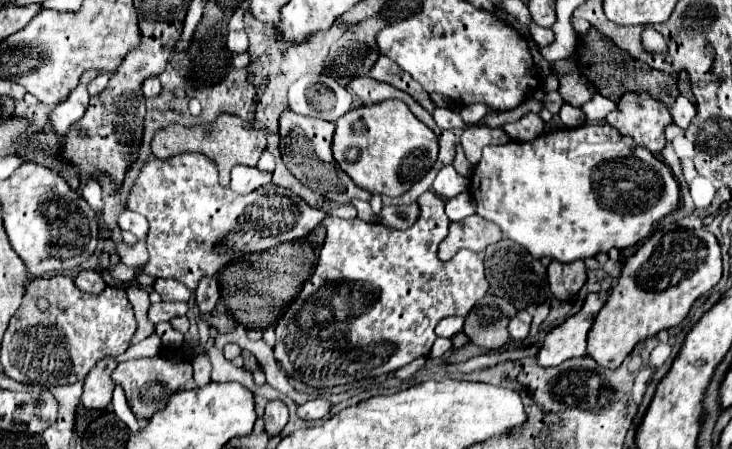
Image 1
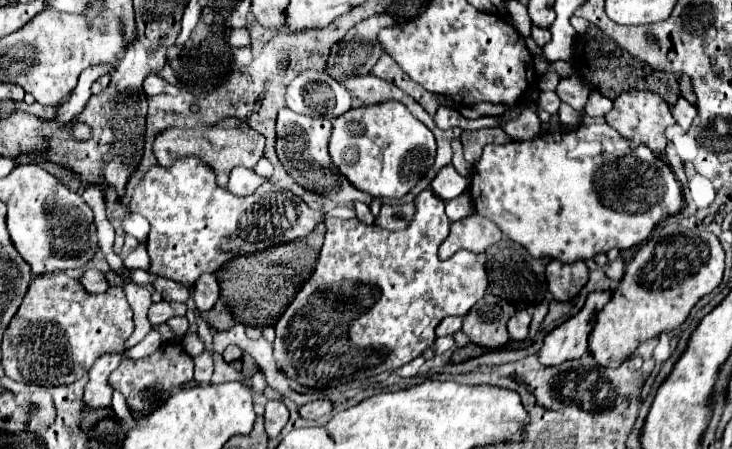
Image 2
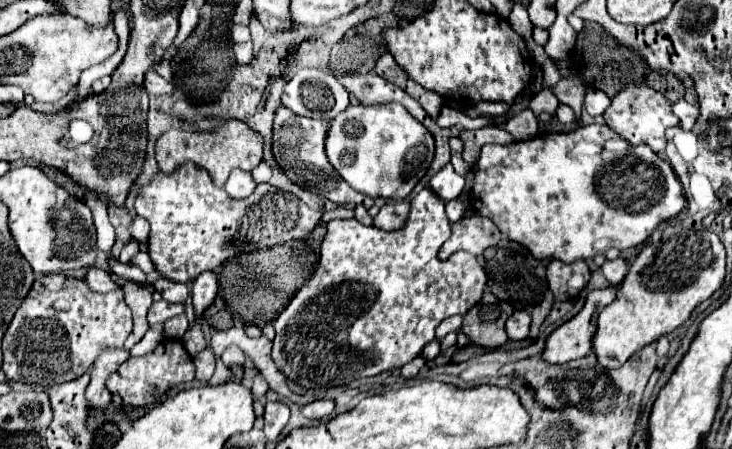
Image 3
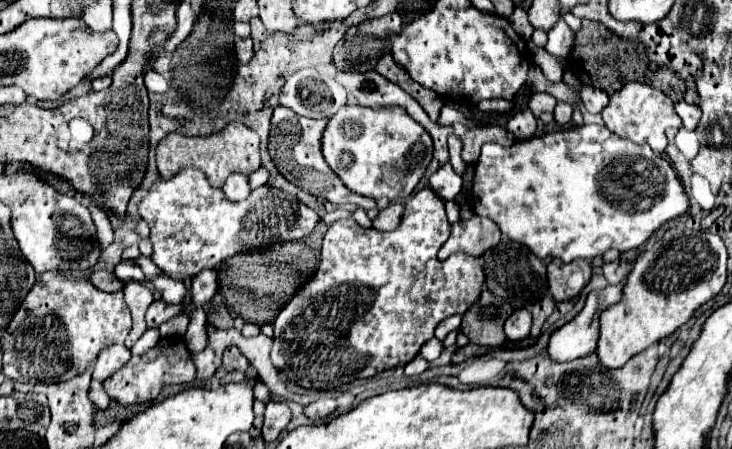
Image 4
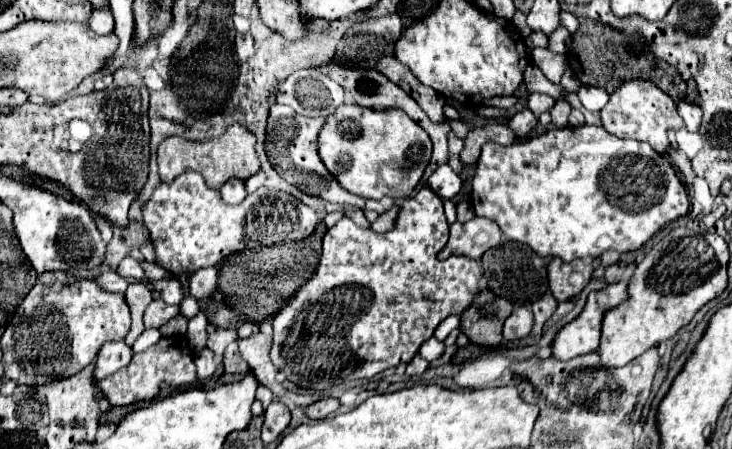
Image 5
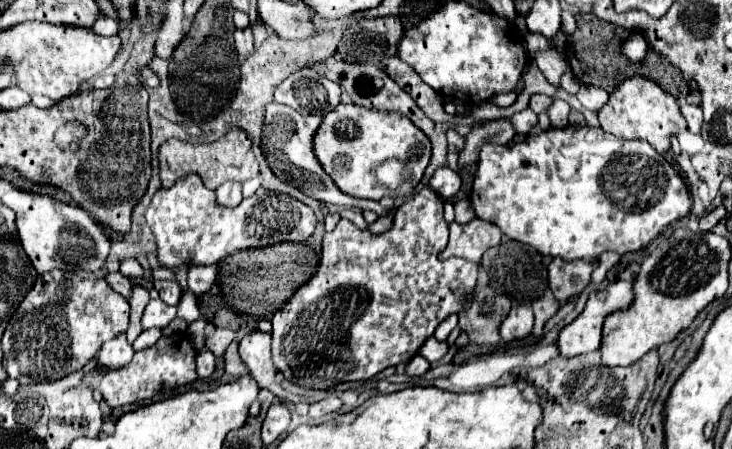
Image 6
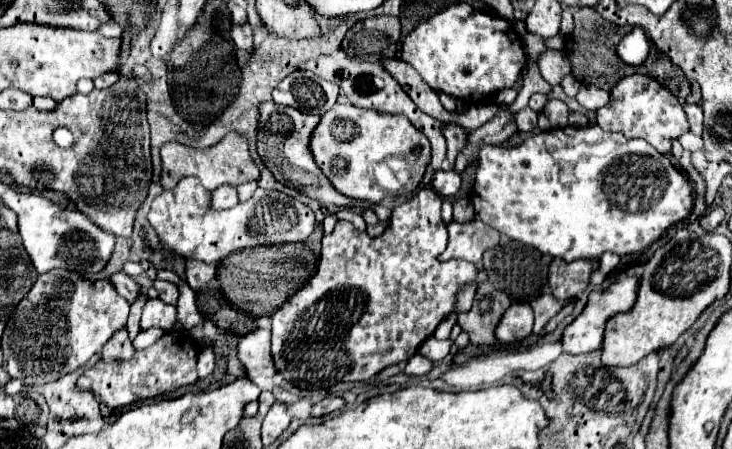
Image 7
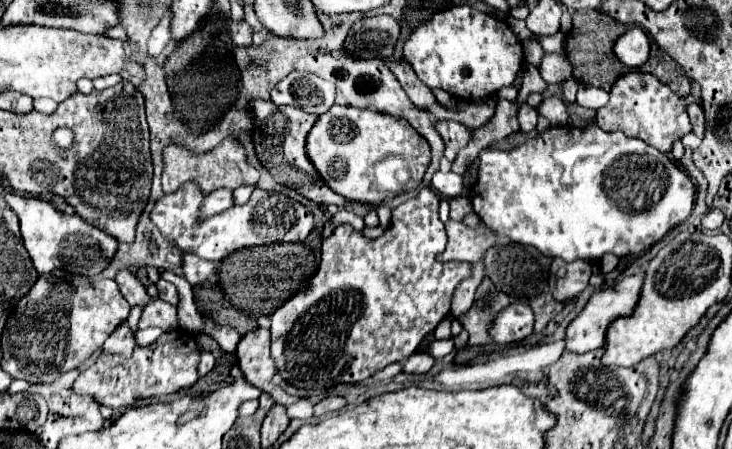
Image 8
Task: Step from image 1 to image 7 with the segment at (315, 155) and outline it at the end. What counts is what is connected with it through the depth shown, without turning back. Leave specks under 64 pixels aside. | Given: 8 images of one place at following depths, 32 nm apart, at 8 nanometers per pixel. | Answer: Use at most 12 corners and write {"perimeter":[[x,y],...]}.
{"perimeter":[[258,104],[256,148],[278,182],[322,204],[350,200],[314,166],[308,138],[320,116]]}

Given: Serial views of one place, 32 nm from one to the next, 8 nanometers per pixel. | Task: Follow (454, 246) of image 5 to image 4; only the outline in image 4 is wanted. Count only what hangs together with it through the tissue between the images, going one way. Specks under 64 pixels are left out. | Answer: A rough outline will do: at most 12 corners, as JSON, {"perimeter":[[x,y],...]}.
{"perimeter":[[472,216],[452,224],[452,234],[438,252],[480,258],[498,242],[500,228]]}

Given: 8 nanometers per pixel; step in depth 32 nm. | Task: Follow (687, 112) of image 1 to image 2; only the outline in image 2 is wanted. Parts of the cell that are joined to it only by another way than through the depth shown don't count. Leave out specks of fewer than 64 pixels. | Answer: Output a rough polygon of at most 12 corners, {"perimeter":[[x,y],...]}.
{"perimeter":[[678,98],[672,116],[688,130],[698,110],[688,100]]}

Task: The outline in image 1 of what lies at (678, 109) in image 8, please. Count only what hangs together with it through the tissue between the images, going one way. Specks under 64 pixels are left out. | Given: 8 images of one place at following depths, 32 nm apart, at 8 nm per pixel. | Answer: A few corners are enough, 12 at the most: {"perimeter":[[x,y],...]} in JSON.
{"perimeter":[[628,92],[606,122],[658,154],[672,116],[658,98]]}

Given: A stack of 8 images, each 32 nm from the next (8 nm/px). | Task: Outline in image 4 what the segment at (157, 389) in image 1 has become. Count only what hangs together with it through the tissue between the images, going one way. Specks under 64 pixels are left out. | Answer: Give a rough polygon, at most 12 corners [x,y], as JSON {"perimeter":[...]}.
{"perimeter":[[162,338],[102,382],[128,406],[196,378],[184,338]]}

